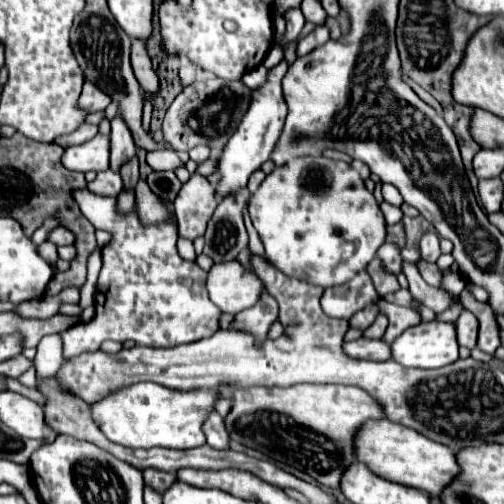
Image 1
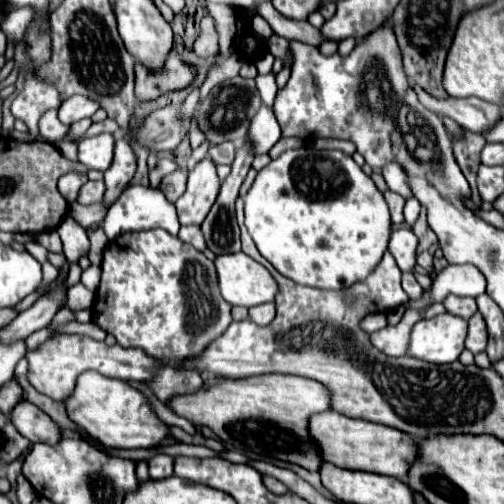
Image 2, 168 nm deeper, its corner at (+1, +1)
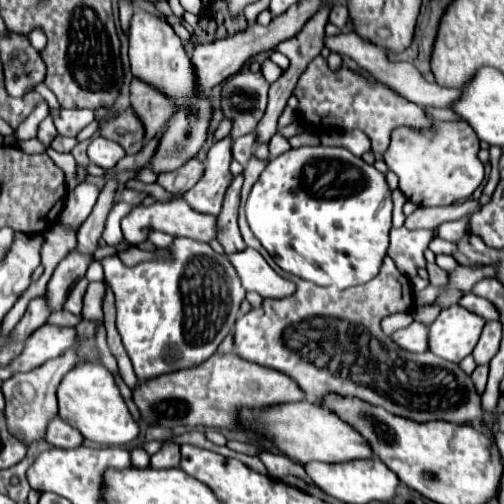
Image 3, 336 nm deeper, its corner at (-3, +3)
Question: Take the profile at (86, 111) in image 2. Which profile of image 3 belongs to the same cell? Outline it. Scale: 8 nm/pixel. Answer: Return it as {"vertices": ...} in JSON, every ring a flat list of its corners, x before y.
{"vertices":[[54,110,52,118,60,136,76,136,94,120,94,114,92,110]]}

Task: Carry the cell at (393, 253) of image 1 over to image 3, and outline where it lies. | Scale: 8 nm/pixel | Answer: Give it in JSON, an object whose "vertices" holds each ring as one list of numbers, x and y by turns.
{"vertices":[[404,226,392,228,388,256,404,276,416,278,416,272,420,268,426,268,424,250,428,248,432,238,434,230,408,230]]}

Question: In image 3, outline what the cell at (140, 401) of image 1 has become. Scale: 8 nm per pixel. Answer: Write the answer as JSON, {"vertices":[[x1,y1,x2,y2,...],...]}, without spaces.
{"vertices":[[86,362,72,368,58,384,56,398,58,398,58,416,72,428,78,428,82,436,92,442,106,446,122,446,134,440,140,432,138,424,128,412,128,406,120,390,114,384,112,374,100,362]]}

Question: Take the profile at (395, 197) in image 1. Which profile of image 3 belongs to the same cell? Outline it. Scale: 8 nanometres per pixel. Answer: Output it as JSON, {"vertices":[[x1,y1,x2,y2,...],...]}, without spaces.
{"vertices":[[432,120,432,126,424,128,424,130,394,128,392,136,390,136,390,146,384,152,384,162,400,178,400,190,412,204,416,204,416,206,450,206,454,202,470,198,472,192,484,180,484,164,478,158,478,150,480,150,480,140,472,132,470,124,466,124,464,120,452,120,452,122]]}

